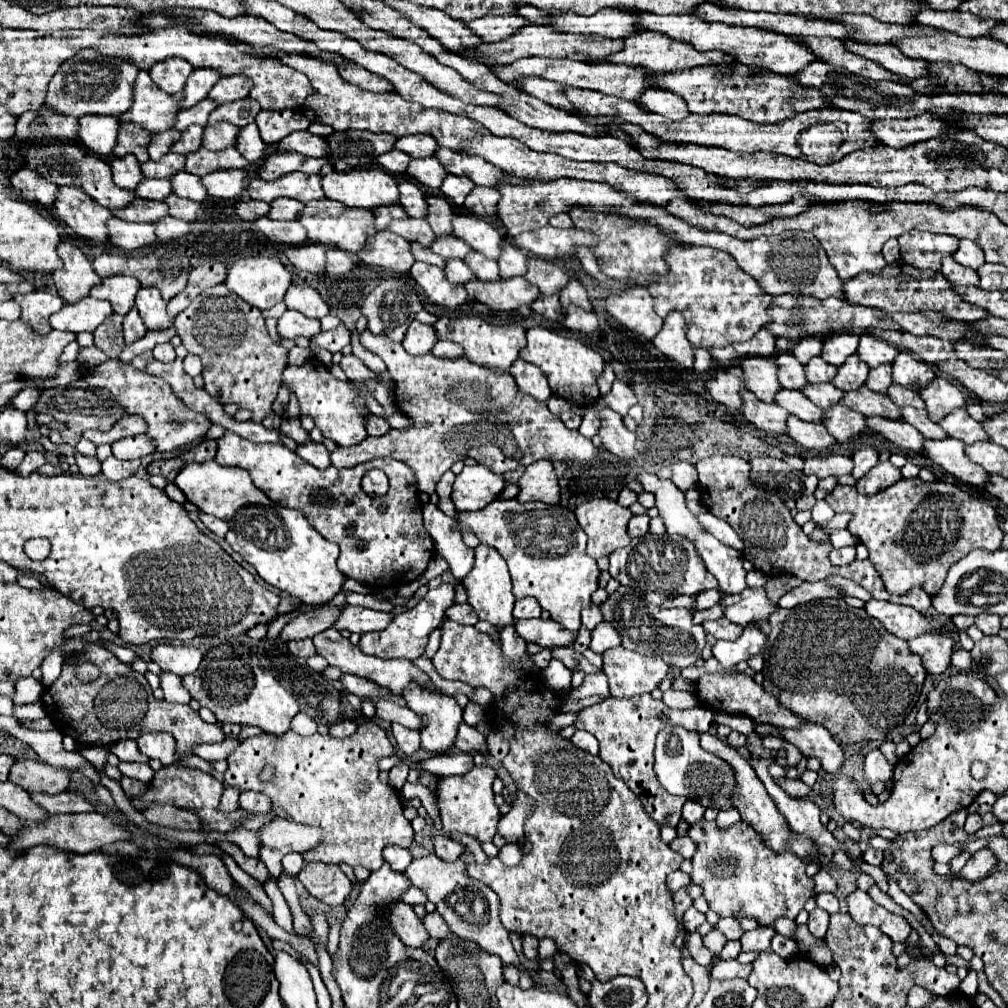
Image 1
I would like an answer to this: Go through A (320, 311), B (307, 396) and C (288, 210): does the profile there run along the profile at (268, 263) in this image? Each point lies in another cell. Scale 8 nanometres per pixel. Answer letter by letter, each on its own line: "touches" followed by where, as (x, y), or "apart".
A: touches (286, 290)
B: apart
C: apart

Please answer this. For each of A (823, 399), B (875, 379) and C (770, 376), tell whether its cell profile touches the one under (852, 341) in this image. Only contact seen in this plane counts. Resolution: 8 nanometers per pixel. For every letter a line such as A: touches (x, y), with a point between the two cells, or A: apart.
A: apart
B: apart
C: apart

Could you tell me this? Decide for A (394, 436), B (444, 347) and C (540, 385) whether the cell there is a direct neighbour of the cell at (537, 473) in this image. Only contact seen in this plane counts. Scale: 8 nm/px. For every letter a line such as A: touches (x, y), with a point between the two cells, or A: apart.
A: touches (539, 460)
B: apart
C: apart

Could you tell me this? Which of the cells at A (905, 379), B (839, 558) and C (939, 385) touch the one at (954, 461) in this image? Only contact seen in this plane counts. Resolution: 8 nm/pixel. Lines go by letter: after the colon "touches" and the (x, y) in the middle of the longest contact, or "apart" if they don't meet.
A: apart
B: apart
C: apart

